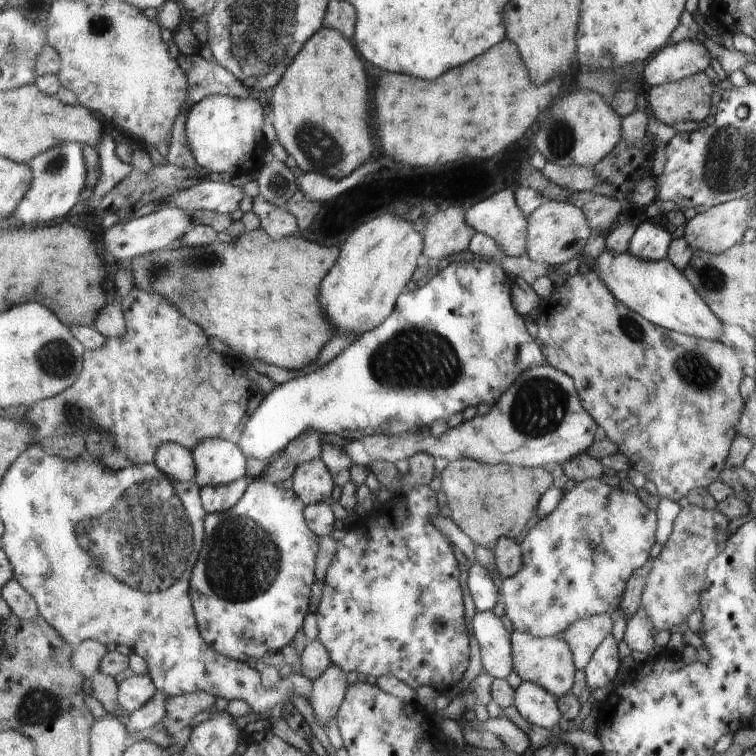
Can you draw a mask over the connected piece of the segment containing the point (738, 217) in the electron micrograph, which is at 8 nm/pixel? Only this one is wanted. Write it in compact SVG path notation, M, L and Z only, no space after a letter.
M749 198L736 199L714 206L702 214L686 221L682 238L690 244L693 250L722 254L732 246L742 242L744 233L751 227L751 202Z

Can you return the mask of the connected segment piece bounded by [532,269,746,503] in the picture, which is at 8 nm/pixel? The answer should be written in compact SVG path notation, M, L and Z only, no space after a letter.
M593 269L570 276L556 290L554 289L548 298L539 302L538 310L540 310L538 322L532 327L536 331L540 347L544 346L543 354L548 354L548 364L552 364L552 367L558 371L566 372L571 376L588 414L604 429L606 438L616 444L617 450L629 457L631 468L644 475L645 480L650 480L656 485L660 498L668 498L678 503L693 488L707 488L712 482L719 481L719 476L730 456L731 446L739 435L739 422L742 420L743 410L746 408L741 389L743 379L746 376L738 356L735 355L731 347L725 346L722 342L690 338L686 334L665 330L663 327L651 324L642 315L632 311L630 307L624 306L615 295L612 295L607 284L599 278Z

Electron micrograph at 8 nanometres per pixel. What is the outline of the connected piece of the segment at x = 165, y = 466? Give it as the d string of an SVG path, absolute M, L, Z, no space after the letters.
M174 442L160 446L153 464L159 469L161 475L169 480L192 482L196 476L196 466L190 450Z

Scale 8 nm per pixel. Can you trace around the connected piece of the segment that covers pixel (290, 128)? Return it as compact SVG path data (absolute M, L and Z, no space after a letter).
M324 26L298 52L272 94L270 118L278 142L304 174L342 180L372 152L364 66L339 31Z

